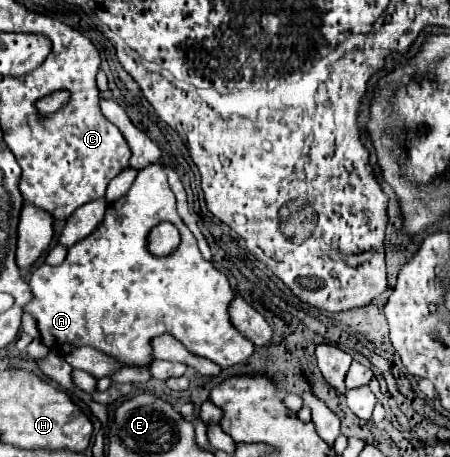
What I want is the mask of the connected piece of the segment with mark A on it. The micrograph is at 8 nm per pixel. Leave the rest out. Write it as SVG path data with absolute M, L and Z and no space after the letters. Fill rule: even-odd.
M160 165L146 167L142 173L136 175L128 193L108 205L106 217L100 227L68 249L66 261L62 265L52 267L42 263L40 267L36 267L30 277L30 289L34 293L34 299L24 307L24 311L32 313L32 317L36 319L42 343L50 351L62 355L70 353L76 347L90 345L102 353L114 355L126 365L144 367L148 365L150 341L160 333L170 333L179 338L194 355L210 359L226 369L236 363L244 363L256 349L254 343L250 343L232 327L228 305L236 295L230 289L226 275L222 275L210 261L202 259L194 235L176 213L176 199ZM162 221L170 221L180 231L180 245L168 257L156 257L146 247L146 237L150 229Z

